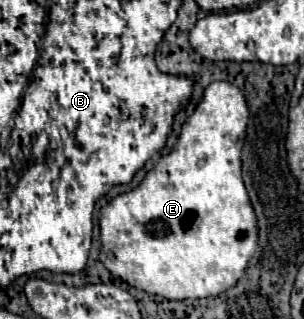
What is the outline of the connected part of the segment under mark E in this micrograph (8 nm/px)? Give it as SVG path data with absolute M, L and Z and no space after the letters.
M212 82L206 90L202 100L198 102L196 110L186 118L186 122L182 124L182 132L178 142L174 144L174 148L160 156L160 160L154 164L154 168L142 178L142 182L130 190L130 192L122 192L116 198L112 198L104 208L100 208L98 212L98 222L100 222L100 262L112 272L114 278L124 280L126 284L144 290L148 294L158 294L162 298L168 300L186 300L186 298L208 298L208 296L218 296L218 292L224 292L226 288L234 286L238 282L238 278L242 276L242 272L246 270L254 248L258 244L258 228L256 228L256 216L254 216L254 208L250 204L250 198L246 194L246 188L242 184L242 166L240 166L240 152L242 152L242 136L246 136L246 120L248 120L248 108L246 108L246 100L242 96L242 92L232 86L230 82Z

